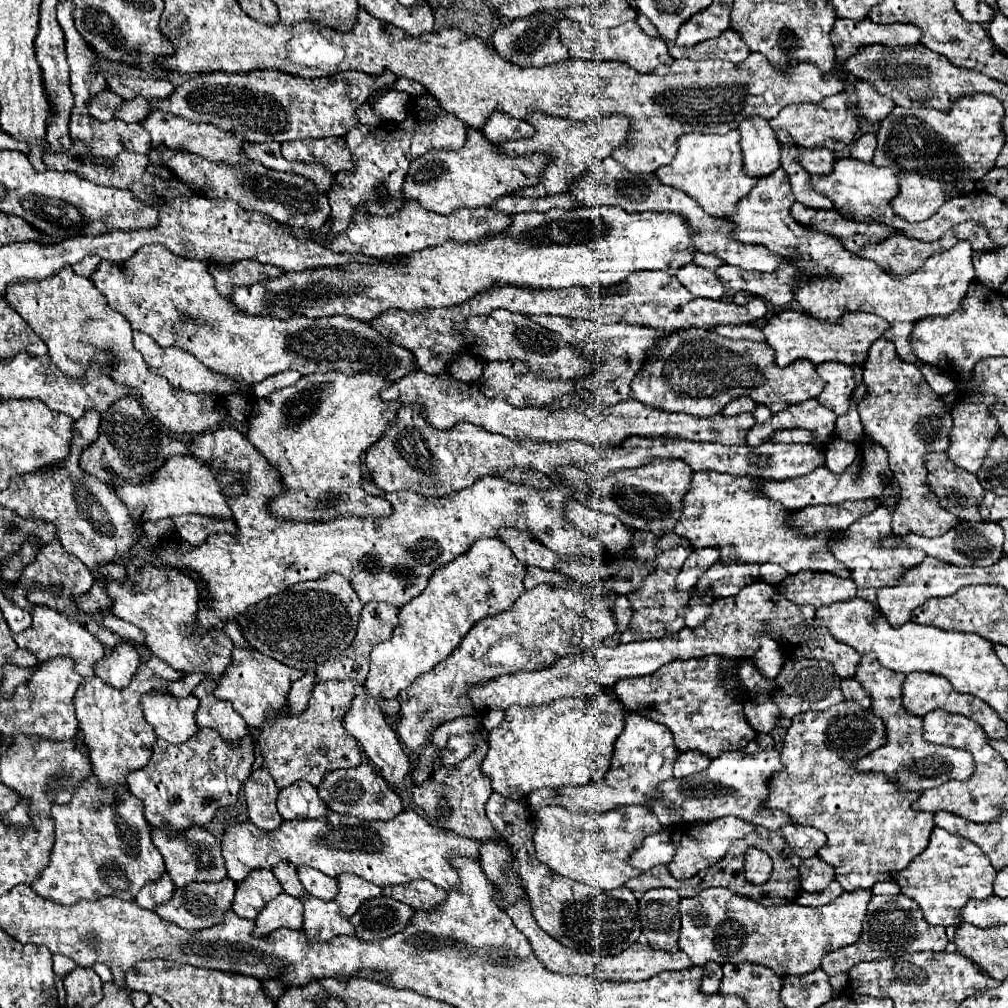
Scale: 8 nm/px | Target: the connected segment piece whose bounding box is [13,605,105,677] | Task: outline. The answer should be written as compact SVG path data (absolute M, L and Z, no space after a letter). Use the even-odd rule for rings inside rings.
M35 607L31 611L33 623L31 627L27 627L25 631L13 635L15 643L21 649L31 651L33 655L37 655L37 659L45 661L45 659L53 659L53 657L63 657L63 655L71 655L75 659L75 669L81 677L93 677L93 661L99 661L105 653L103 647L99 643L99 639L95 635L91 635L85 627L77 625L75 621L69 621L67 617L61 617L61 613L57 613L51 607Z

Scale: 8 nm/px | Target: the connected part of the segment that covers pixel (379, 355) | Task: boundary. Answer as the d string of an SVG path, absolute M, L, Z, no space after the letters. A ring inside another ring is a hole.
M145 245L129 261L111 263L101 261L97 271L91 275L91 281L105 293L109 305L119 311L135 331L143 331L155 339L161 347L179 347L197 357L209 371L227 375L247 385L255 385L265 377L279 371L299 371L301 375L309 373L327 373L339 371L345 375L357 375L361 371L373 371L383 375L387 381L399 381L411 371L417 369L415 357L409 349L391 343L377 329L365 321L353 317L319 317L309 319L305 315L293 315L289 319L275 319L269 315L247 315L239 311L231 301L225 301L215 285L213 277L207 271L207 263L195 259L183 259L171 253L163 245Z

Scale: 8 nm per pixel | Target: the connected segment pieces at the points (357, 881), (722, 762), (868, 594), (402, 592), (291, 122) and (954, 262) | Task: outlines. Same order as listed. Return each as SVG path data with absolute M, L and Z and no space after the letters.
M343 873L339 879L339 893L335 897L341 913L345 913L345 917L351 917L357 913L357 909L373 897L381 895L381 887L373 885L371 881L365 881L361 877L353 877L351 873Z
M751 741L751 753L747 751L727 751L715 757L709 765L709 769L703 769L701 773L695 773L693 777L683 779L669 779L661 783L661 791L665 797L661 801L651 801L649 809L657 813L657 819L663 825L675 825L677 821L693 823L693 821L713 821L725 815L739 817L747 823L761 825L773 831L779 831L781 827L793 823L787 813L773 813L765 805L765 797L769 795L769 781L775 773L783 771L783 763L779 759L779 751L773 749L761 749L755 741Z
M879 505L869 517L865 517L865 521L857 521L857 525L851 525L837 541L829 541L831 553L833 553L841 563L845 563L845 565L849 567L849 571L851 571L851 579L857 583L857 597L869 601L869 603L875 605L877 609L879 609L879 605L877 605L877 591L879 591L881 587L895 587L895 585L899 585L901 577L903 577L909 569L917 567L917 565L925 559L925 553L921 553L921 551L917 551L917 549L905 549L905 547L885 549L885 547L879 547L879 539L881 539L879 535L891 535L891 533L893 533L893 531L891 531L891 513L889 513L883 505Z
M223 427L195 435L191 441L191 457L213 461L213 465L225 465L225 469L241 469L241 473L253 477L249 493L229 503L237 517L235 525L239 527L239 535L211 535L201 547L177 539L177 545L159 545L159 557L135 545L133 555L143 555L157 565L173 565L177 569L189 565L209 581L217 605L213 605L213 613L209 613L205 605L199 605L201 613L197 613L197 617L201 621L201 631L209 627L223 629L225 619L235 619L257 601L277 595L299 581L317 581L329 573L347 577L363 603L377 601L401 609L413 597L421 595L437 567L463 555L481 537L499 537L501 527L527 531L557 555L597 557L605 553L605 545L597 537L565 521L565 501L575 501L573 485L565 481L559 481L551 489L535 489L525 483L511 483L503 477L481 477L467 489L433 499L413 491L383 493L383 499L393 507L389 517L337 517L333 521L305 523L281 521L269 511L269 503L283 489L281 475L237 429Z
M251 69L245 73L205 73L197 75L181 85L175 85L173 93L165 99L149 101L151 111L165 111L171 115L185 117L189 121L205 121L221 125L221 129L233 129L251 143L267 141L297 141L297 139L321 139L321 137L345 137L357 127L357 107L367 97L393 83L393 73L373 77L365 73L337 73L325 79L303 79L297 75L281 73L277 69Z
M781 167L767 177L761 177L755 189L737 203L735 213L729 217L729 221L735 225L733 239L751 245L765 245L767 249L773 249L773 253L789 253L789 249L797 249L797 253L803 251L809 261L795 261L795 265L809 269L817 277L801 283L795 299L809 315L829 323L835 323L839 317L843 317L843 313L857 311L885 317L891 323L891 329L885 331L885 337L889 337L889 341L897 347L899 359L921 367L921 361L909 347L913 327L925 317L951 315L961 309L961 301L965 299L969 285L975 281L969 241L961 241L949 251L929 257L919 271L897 281L883 269L877 269L873 261L865 261L847 249L841 249L833 237L813 233L813 229L805 229L793 221L789 211L794 202L795 195L791 191L789 177Z

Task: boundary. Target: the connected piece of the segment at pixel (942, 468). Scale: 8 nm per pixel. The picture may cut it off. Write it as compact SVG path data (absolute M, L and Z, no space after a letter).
M927 453L925 467L929 471L927 485L943 509L961 521L983 521L979 505L985 491L973 473L949 461L947 453Z

